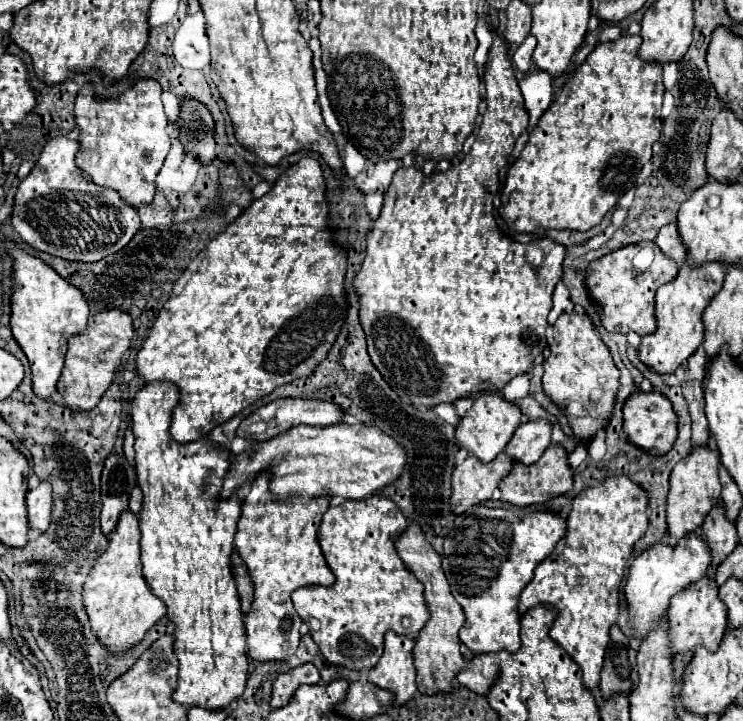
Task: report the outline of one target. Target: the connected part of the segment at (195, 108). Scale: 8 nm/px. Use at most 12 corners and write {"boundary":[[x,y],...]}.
{"boundary":[[181,100],[181,142],[199,160],[215,156],[215,122],[195,100]]}

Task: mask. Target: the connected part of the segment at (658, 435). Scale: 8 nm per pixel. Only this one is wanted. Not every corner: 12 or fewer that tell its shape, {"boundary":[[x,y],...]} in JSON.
{"boundary":[[635,392],[623,406],[631,444],[663,456],[677,416],[659,392]]}

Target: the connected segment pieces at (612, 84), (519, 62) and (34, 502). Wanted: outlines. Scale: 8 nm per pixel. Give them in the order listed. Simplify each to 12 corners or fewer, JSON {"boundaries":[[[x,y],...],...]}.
{"boundaries":[[[641,36],[595,48],[511,164],[517,234],[585,232],[661,134]],[[527,36],[515,50],[515,70],[527,74],[533,68],[533,46],[537,40]],[[41,482],[27,492],[29,528],[47,532],[51,486]]]}

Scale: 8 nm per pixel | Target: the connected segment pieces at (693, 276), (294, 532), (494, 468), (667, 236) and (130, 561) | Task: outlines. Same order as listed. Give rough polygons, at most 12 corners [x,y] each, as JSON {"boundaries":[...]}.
{"boundaries":[[[719,262],[657,290],[657,330],[637,356],[673,374],[703,344],[701,316],[721,290]],[[251,484],[235,534],[255,600],[249,658],[293,656],[291,592],[335,582],[315,538],[329,498]],[[465,458],[451,476],[451,510],[465,514],[493,496],[513,462]],[[675,224],[655,238],[657,246],[677,264],[685,262],[685,246]],[[123,512],[83,584],[91,632],[123,654],[165,616]]]}

